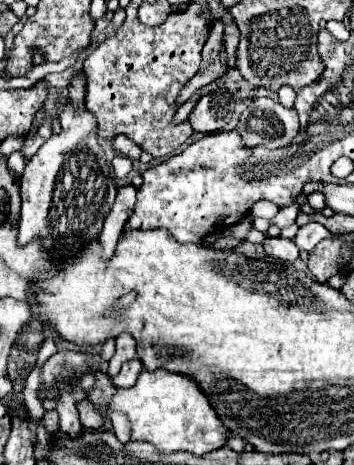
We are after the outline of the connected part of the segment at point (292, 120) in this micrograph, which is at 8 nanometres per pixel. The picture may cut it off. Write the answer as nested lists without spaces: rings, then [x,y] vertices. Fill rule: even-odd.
[[[256,98],[240,116],[236,128],[246,148],[264,146],[278,150],[290,146],[300,130],[294,108],[284,108],[272,98]]]

